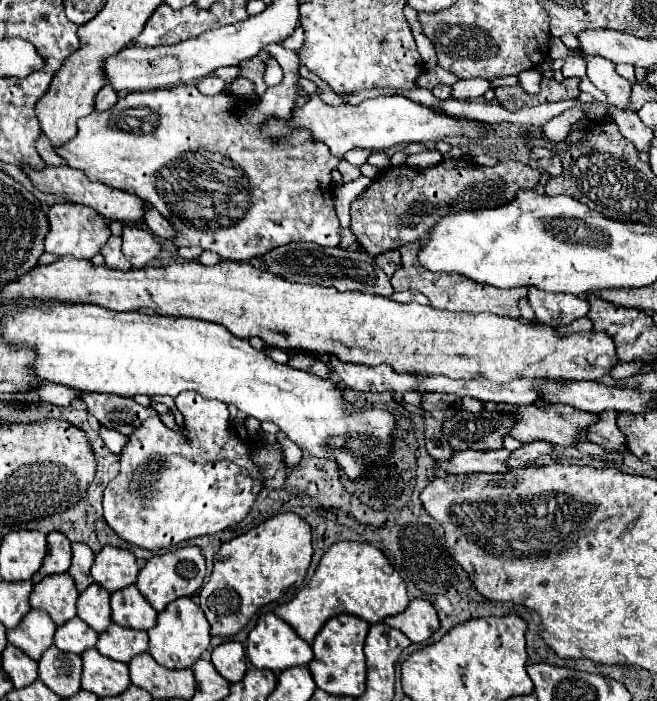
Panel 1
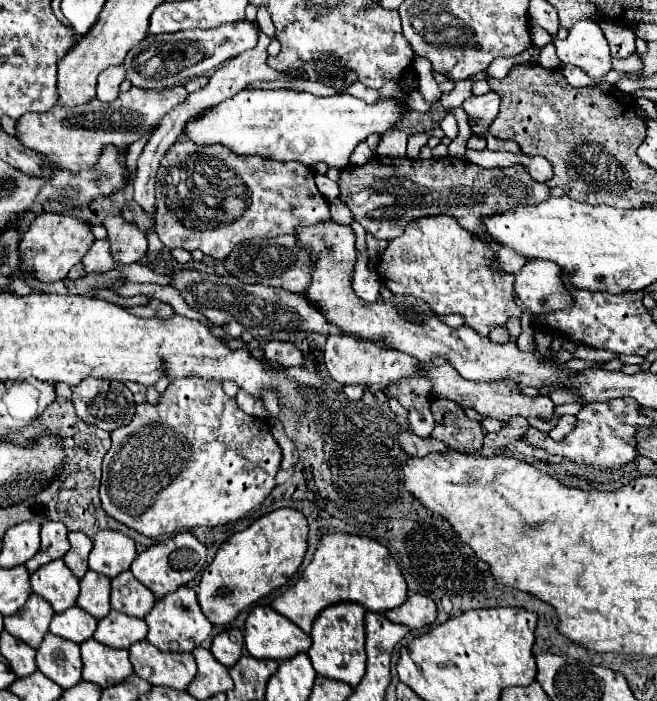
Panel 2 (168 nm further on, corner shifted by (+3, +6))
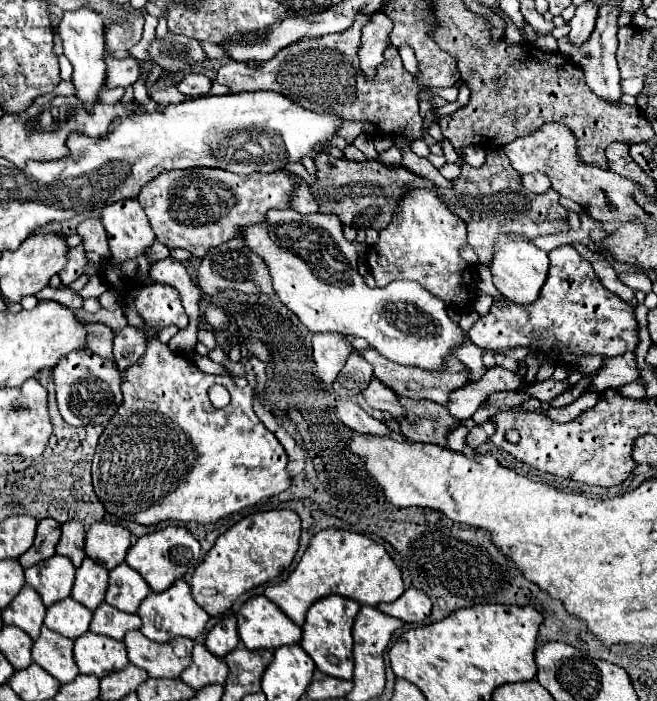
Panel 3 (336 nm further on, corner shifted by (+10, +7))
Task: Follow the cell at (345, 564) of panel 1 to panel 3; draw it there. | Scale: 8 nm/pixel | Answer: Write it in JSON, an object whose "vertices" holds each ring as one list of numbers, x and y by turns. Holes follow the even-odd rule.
{"vertices":[[326,528,314,534,310,546,288,580,266,586,264,596,272,600,296,626,302,626,308,608,324,596,338,594,352,598,362,606,378,606,382,602,394,602,402,596,402,592,404,582,400,568,380,542,374,542,364,534]]}

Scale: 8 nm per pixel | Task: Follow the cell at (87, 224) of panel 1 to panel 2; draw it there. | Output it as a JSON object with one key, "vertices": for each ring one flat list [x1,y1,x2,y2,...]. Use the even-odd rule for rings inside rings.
{"vertices":[[41,213,21,239,21,271,29,273,29,277,39,283,55,283,65,279,69,269,83,259,93,241,95,237,91,235,91,227,77,217,67,213]]}

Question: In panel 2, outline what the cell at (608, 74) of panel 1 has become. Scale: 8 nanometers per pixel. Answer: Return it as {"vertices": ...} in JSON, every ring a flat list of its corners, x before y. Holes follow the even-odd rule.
{"vertices":[[579,21,565,41,555,41,561,63,581,67,589,77,603,77,611,69,609,43,595,21]]}

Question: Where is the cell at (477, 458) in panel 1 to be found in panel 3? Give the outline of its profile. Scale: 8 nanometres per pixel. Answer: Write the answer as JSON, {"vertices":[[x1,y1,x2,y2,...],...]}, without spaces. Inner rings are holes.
{"vertices":[[342,400,338,404,338,420,352,430,360,434,370,434,370,436,394,436,394,432,386,426,386,422,380,422,372,416,368,416,354,400]]}

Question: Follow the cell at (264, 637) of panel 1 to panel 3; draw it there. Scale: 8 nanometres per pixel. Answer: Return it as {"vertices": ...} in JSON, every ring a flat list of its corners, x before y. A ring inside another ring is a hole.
{"vertices":[[266,596,246,600,236,618,240,640,248,650,276,650,302,638,302,630]]}

